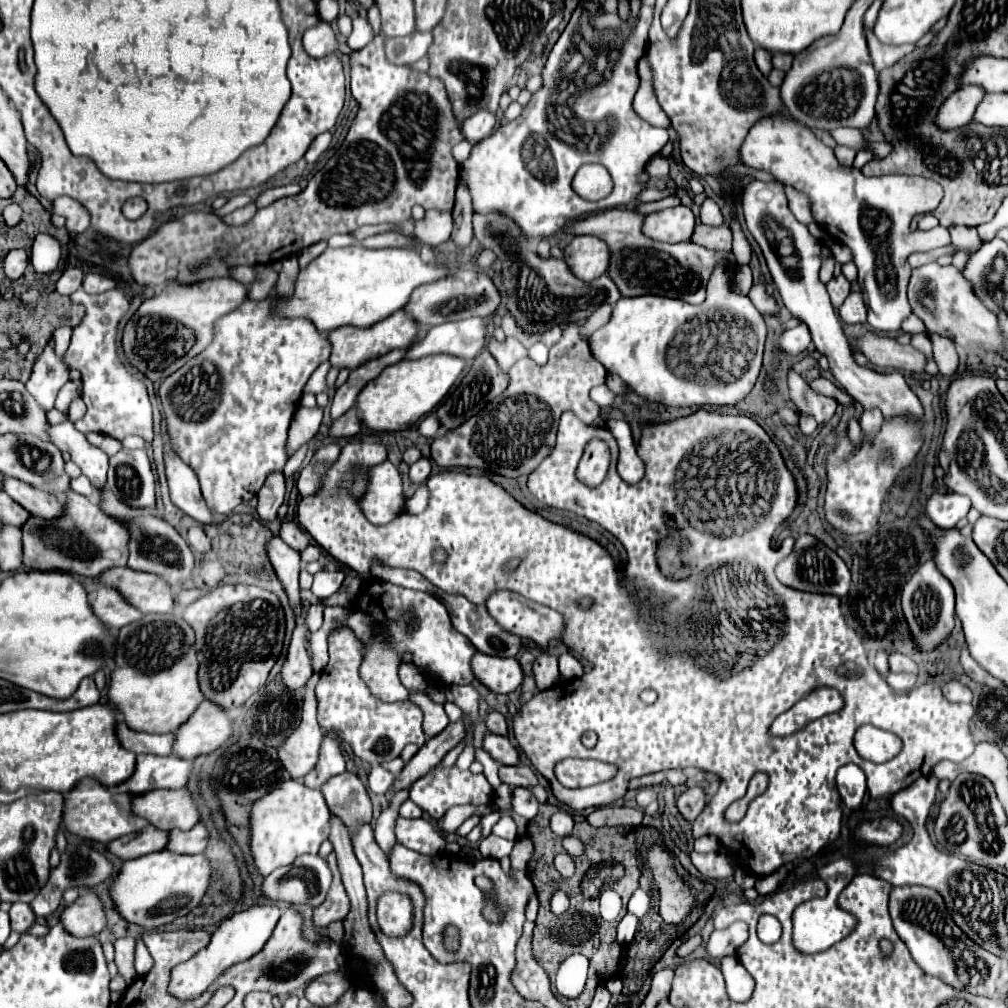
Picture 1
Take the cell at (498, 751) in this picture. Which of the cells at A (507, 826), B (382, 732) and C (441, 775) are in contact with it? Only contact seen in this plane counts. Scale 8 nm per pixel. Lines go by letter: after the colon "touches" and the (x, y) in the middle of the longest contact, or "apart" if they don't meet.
A: apart
B: apart
C: apart

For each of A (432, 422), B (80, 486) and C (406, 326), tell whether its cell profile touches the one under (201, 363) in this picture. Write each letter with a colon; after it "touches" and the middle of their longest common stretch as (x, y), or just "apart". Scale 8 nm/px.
A: apart
B: apart
C: touches (331, 345)

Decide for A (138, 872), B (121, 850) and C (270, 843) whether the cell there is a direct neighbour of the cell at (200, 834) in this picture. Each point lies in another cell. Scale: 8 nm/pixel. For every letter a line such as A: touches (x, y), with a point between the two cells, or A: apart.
A: touches (183, 853)
B: touches (168, 840)
C: apart

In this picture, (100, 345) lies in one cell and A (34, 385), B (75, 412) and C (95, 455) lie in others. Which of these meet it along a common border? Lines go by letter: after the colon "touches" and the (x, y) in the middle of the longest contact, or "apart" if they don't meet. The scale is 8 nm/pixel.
A: touches (65, 363)
B: touches (85, 411)
C: touches (77, 429)

